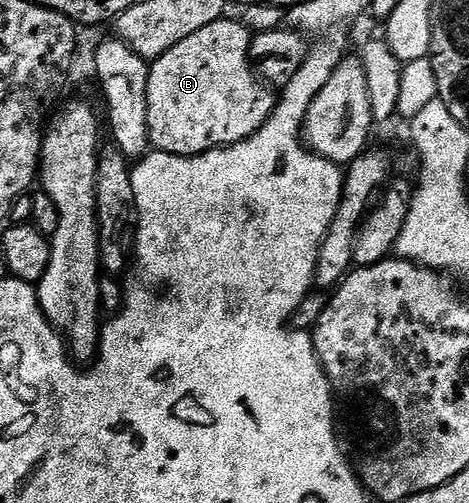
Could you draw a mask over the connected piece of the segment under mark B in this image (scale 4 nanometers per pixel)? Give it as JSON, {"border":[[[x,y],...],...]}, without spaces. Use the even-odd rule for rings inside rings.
{"border":[[[226,16],[215,24],[207,24],[207,28],[199,28],[199,32],[187,36],[187,40],[179,40],[175,48],[163,52],[149,67],[149,79],[147,80],[147,132],[149,133],[149,145],[154,151],[163,154],[174,154],[180,158],[190,158],[196,154],[205,154],[208,150],[217,150],[221,146],[230,146],[236,142],[242,142],[251,137],[272,115],[275,105],[275,94],[266,83],[262,82],[253,73],[253,65],[249,63],[249,40],[251,32],[245,26],[244,21],[232,22],[232,17]]]}

